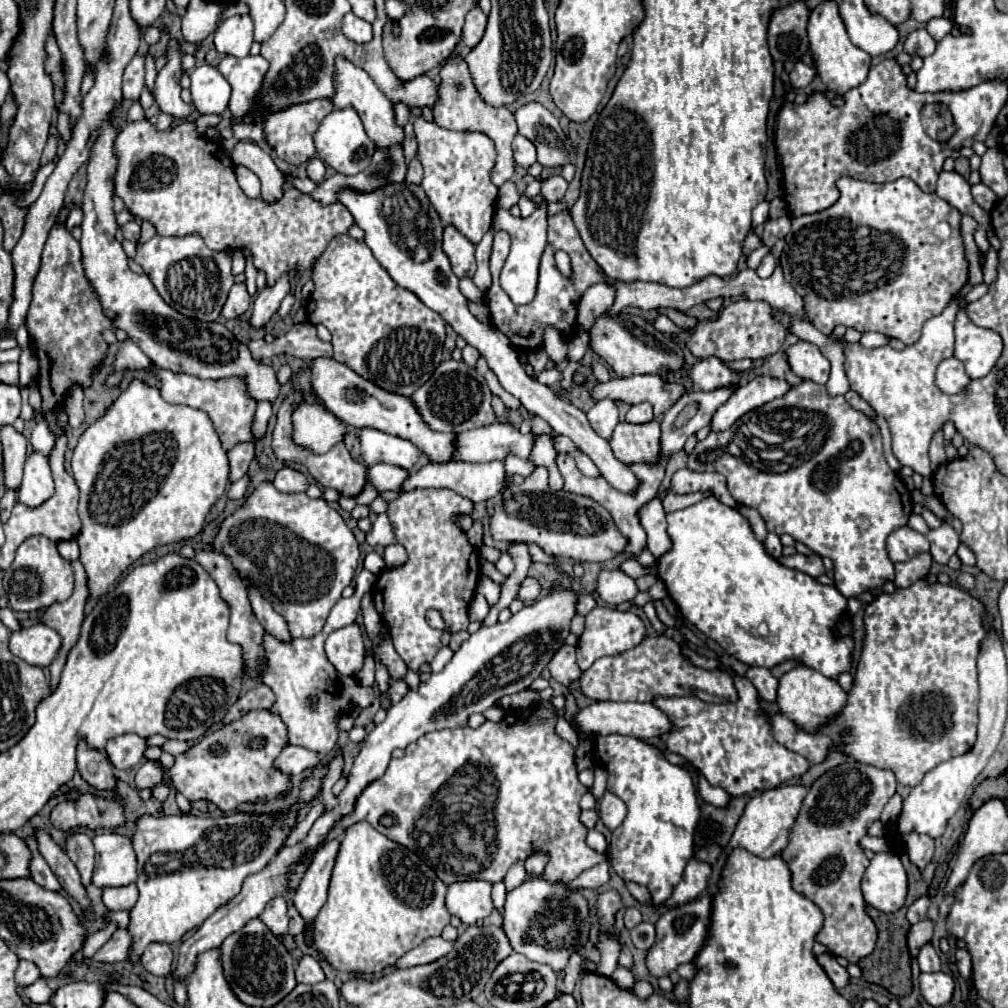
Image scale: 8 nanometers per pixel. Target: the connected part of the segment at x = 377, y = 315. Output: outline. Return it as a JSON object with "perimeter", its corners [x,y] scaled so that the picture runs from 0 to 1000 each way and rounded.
{"perimeter":[[[333,233],[321,251],[312,261],[312,291],[304,303],[304,316],[310,322],[319,320],[329,330],[331,356],[351,366],[361,376],[371,378],[375,384],[407,394],[415,384],[419,384],[437,362],[438,346],[440,346],[440,316],[425,307],[409,289],[399,287],[391,281],[391,277],[373,263],[369,249],[359,241],[345,233]]]}

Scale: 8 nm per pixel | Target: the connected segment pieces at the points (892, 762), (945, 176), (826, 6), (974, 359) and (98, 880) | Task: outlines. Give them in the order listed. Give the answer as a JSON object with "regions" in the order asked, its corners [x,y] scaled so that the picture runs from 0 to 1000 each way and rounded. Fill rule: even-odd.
{"regions":[[[[917,574],[909,576],[901,584],[891,584],[885,590],[873,590],[867,598],[859,602],[857,620],[859,634],[855,652],[851,656],[847,682],[841,689],[841,699],[835,703],[833,711],[823,719],[815,721],[812,729],[796,727],[782,715],[776,707],[764,711],[766,727],[770,735],[788,747],[794,747],[804,757],[813,757],[825,739],[831,739],[839,749],[853,757],[869,759],[875,763],[885,763],[891,777],[911,779],[921,765],[942,751],[956,749],[964,743],[968,735],[970,719],[970,668],[968,668],[968,648],[972,636],[976,634],[976,600],[960,588],[954,588],[948,580],[927,578],[921,580]],[[841,723],[837,733],[835,725]]],[[[935,170],[931,176],[931,186],[929,191],[942,201],[944,205],[948,205],[954,213],[963,213],[970,219],[970,231],[978,231],[978,227],[982,225],[982,215],[980,211],[970,205],[970,201],[964,197],[962,193],[962,184],[956,176],[952,176],[948,170]]],[[[817,1],[804,13],[802,39],[804,39],[806,57],[810,61],[812,76],[819,82],[819,86],[823,90],[827,90],[831,94],[837,94],[845,86],[851,86],[859,80],[859,74],[861,74],[863,64],[865,64],[865,57],[859,51],[851,49],[841,39],[839,27],[837,27],[837,23],[833,19],[833,13],[831,13],[831,5],[827,1]]],[[[952,307],[948,313],[948,342],[946,354],[956,360],[962,376],[980,372],[994,350],[994,334],[984,326],[966,322],[958,309]]],[[[103,824],[93,828],[93,840],[95,862],[91,876],[95,880],[123,880],[135,876],[135,848],[127,830]]]]}

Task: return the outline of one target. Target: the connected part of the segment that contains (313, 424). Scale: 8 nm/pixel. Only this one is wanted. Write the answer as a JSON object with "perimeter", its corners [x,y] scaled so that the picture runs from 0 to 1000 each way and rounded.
{"perimeter":[[[298,400],[290,412],[292,416],[292,438],[313,449],[323,449],[333,438],[343,432],[343,422],[325,410],[319,402]]]}

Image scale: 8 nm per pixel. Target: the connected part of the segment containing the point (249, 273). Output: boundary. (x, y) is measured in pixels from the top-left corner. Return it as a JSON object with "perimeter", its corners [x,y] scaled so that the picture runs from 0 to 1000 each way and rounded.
{"perimeter":[[[238,247],[240,251],[242,251],[242,257],[244,257],[244,269],[242,269],[242,273],[244,273],[244,285],[246,285],[246,291],[248,293],[252,293],[254,291],[254,265],[252,265],[252,261],[250,261],[250,253],[248,253],[248,249],[246,247]]]}

